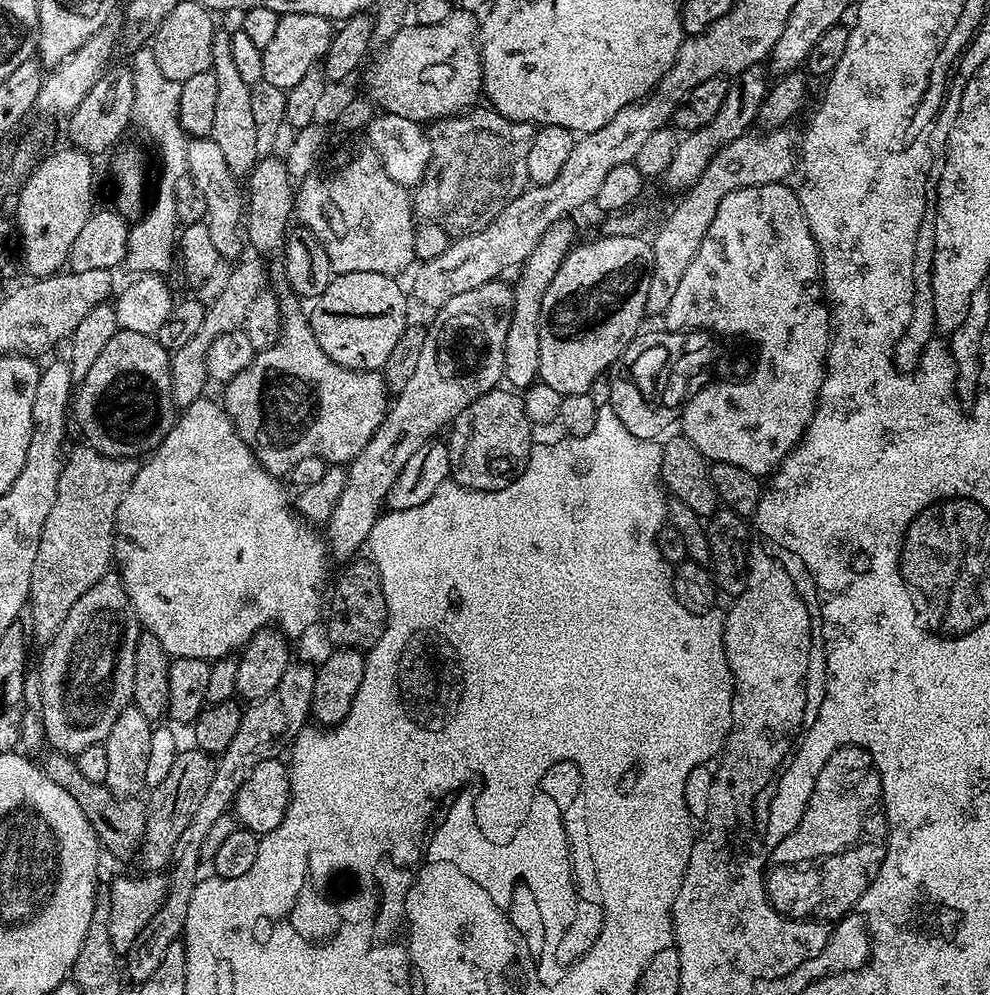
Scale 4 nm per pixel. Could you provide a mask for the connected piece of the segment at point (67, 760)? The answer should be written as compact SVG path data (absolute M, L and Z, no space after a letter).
M52 750L44 758L42 767L46 778L62 786L62 790L66 790L66 794L73 796L74 802L82 806L82 814L86 814L90 826L94 826L103 851L107 855L109 852L116 860L128 860L131 856L133 859L139 853L142 838L146 834L147 803L136 796L115 796L107 784L90 782L90 778L79 772L75 759L69 753Z

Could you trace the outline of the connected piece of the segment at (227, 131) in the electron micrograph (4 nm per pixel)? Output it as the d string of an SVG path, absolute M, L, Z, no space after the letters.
M224 30L217 31L214 38L214 54L210 71L218 78L218 95L214 110L214 126L211 140L222 149L226 166L237 178L247 177L260 159L258 154L258 130L254 127L254 113L250 111L252 85L242 82L238 70L234 67L234 57L230 50L231 35Z

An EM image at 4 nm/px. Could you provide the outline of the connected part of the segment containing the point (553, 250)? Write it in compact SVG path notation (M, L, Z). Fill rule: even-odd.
M565 218L554 222L546 234L530 250L515 273L516 284L511 285L512 290L512 317L510 326L506 330L506 354L504 355L504 380L513 389L525 390L535 384L540 374L540 355L538 354L538 326L540 325L540 311L542 310L542 298L550 282L554 282L554 274L562 266L562 262L568 257L568 253L574 247L576 228L571 219Z

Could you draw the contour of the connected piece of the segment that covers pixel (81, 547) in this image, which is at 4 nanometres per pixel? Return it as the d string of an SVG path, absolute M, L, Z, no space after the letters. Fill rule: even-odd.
M79 446L67 453L66 459L60 470L58 478L58 486L56 487L56 497L54 498L54 506L50 506L50 514L46 514L46 522L42 526L42 538L38 542L38 558L34 558L34 570L32 571L32 595L30 597L30 612L32 608L32 628L30 624L30 632L34 637L36 635L37 645L43 646L49 644L54 638L54 634L58 634L58 630L62 626L62 622L66 622L66 614L70 614L74 602L78 602L78 598L82 598L82 594L86 594L86 590L90 590L90 586L94 586L99 580L109 575L110 569L114 564L114 549L116 546L116 515L118 514L118 506L122 502L122 498L126 494L126 490L134 482L136 477L136 469L138 467L135 459L119 460L118 458L110 458L106 454L102 454L98 450L87 446Z

